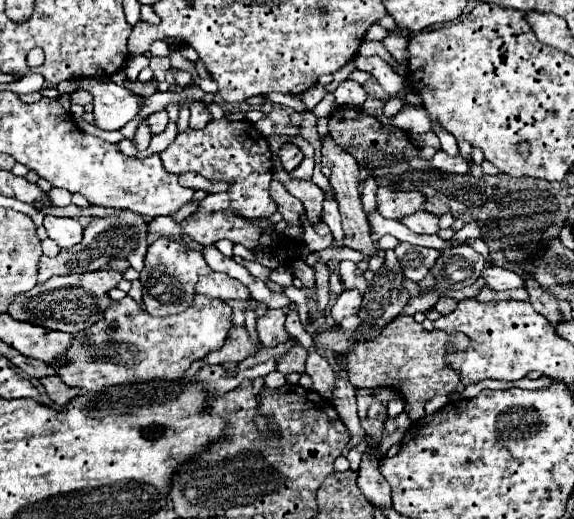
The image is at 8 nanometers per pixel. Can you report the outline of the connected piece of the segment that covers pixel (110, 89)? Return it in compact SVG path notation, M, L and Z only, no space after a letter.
M79 79L78 89L93 95L95 125L105 131L117 131L141 111L145 97L127 91L111 79Z

